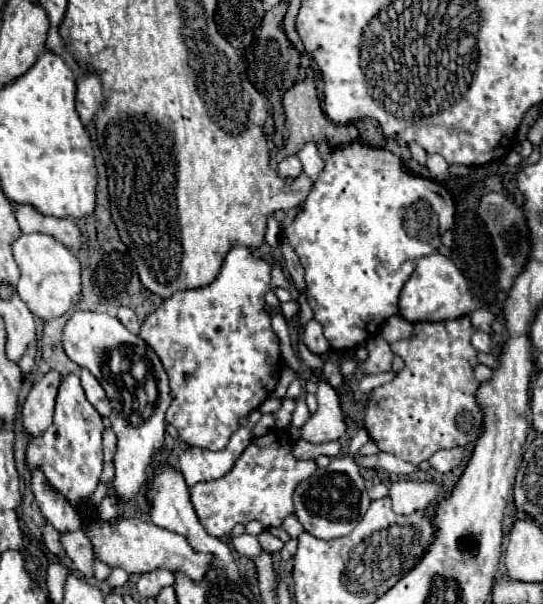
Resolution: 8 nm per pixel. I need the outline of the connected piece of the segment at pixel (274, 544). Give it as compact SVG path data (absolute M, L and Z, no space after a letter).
M270 530L260 532L260 534L258 534L258 542L260 542L262 550L264 550L264 552L270 552L270 554L282 550L282 546L284 546L284 542L282 542L278 536L274 536Z

